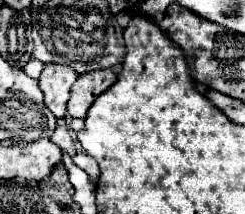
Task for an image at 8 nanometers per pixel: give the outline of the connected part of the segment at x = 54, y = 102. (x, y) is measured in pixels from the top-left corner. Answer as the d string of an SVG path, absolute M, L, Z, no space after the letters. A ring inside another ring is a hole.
M59 63L45 65L45 69L39 75L39 87L45 95L45 105L57 119L65 117L69 91L75 81L77 81L77 73L67 65L59 65Z

